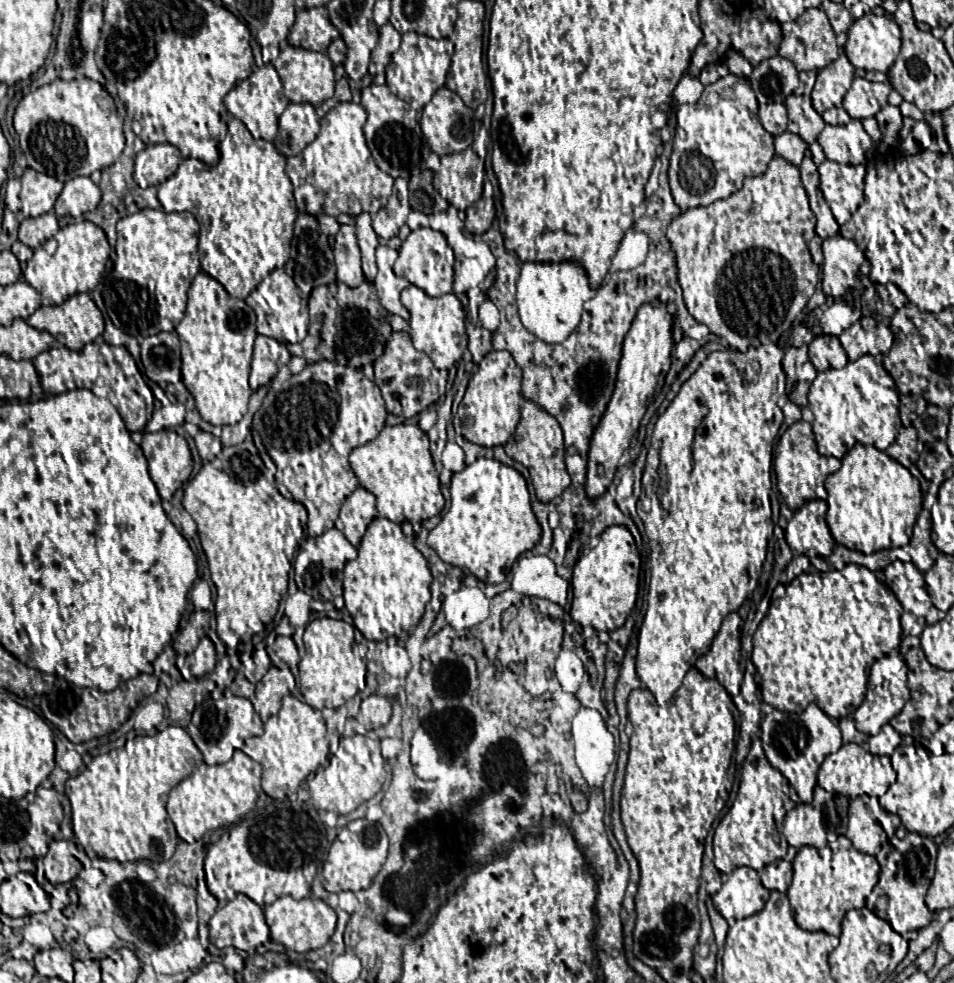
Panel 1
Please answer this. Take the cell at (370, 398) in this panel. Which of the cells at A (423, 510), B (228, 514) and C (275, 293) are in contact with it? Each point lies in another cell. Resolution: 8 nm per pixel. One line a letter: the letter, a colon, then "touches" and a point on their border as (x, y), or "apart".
A: touches (356, 447)
B: touches (302, 504)
C: apart

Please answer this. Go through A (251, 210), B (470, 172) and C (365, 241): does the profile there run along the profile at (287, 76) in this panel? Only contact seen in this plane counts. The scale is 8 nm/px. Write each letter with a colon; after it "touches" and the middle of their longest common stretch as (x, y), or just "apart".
A: apart
B: apart
C: apart

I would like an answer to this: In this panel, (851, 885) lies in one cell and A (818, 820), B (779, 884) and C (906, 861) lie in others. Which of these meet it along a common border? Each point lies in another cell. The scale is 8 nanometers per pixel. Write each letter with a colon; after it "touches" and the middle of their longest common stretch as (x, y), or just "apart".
A: touches (812, 845)
B: touches (792, 876)
C: touches (877, 880)

